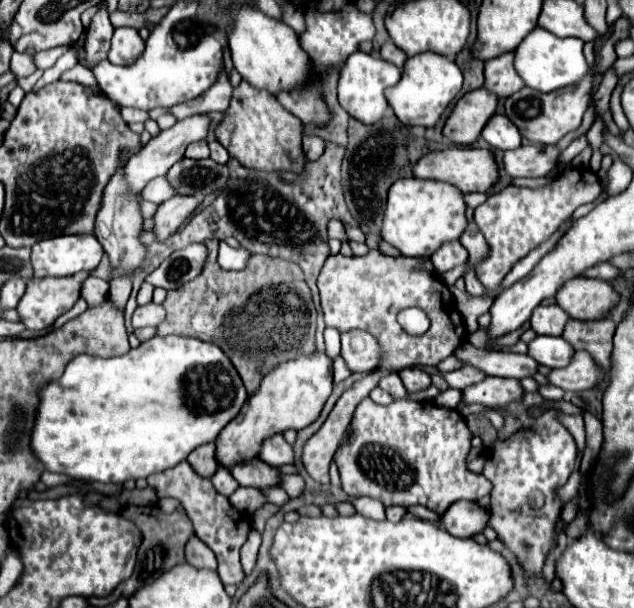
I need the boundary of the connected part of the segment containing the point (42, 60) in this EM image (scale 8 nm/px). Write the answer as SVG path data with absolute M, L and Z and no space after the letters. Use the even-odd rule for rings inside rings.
M58 46L58 48L52 48L52 50L46 50L46 52L38 52L36 54L36 64L38 68L46 70L50 66L54 66L54 62L64 54L64 50L68 50L70 46Z

